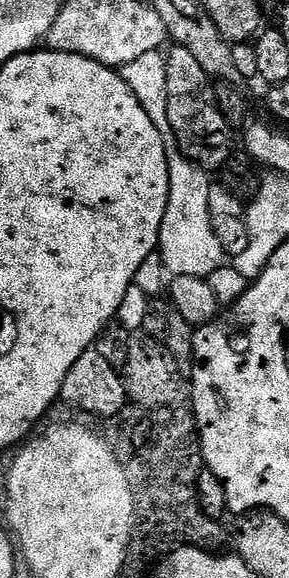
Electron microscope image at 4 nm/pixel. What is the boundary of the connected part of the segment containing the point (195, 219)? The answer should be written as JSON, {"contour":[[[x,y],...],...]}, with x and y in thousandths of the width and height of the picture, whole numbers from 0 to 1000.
{"contour":[[[554,88],[502,92],[478,99],[478,106],[450,106],[450,112],[412,118],[415,131],[436,140],[436,147],[478,168],[491,189],[533,209],[533,223],[567,246],[571,261],[581,266],[581,298],[588,299],[592,327],[581,336],[574,375],[564,377],[554,398],[550,433],[567,434],[567,455],[595,467],[599,478],[675,476],[716,479],[754,464],[779,460],[782,443],[765,427],[765,419],[737,407],[737,396],[723,382],[723,327],[730,311],[675,280],[647,275],[612,260],[609,237],[588,202],[581,201],[581,157],[578,157],[578,106]]]}

